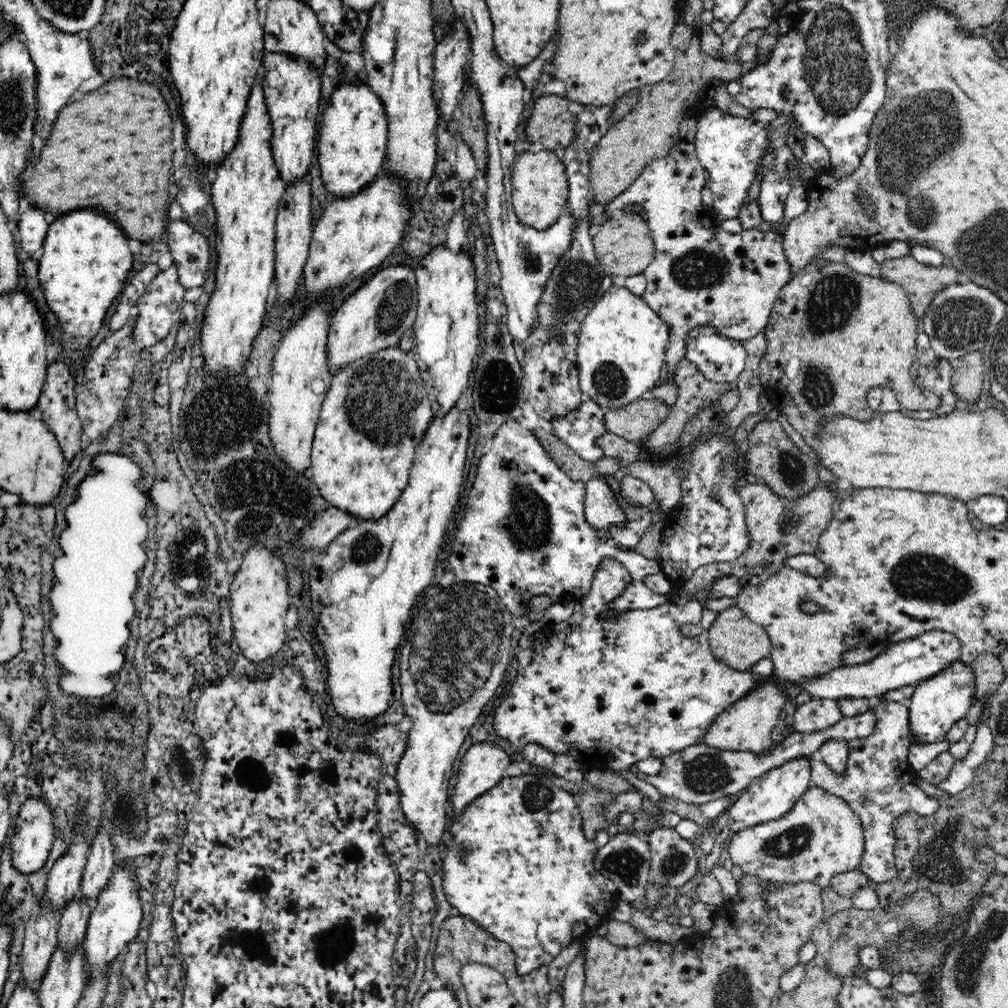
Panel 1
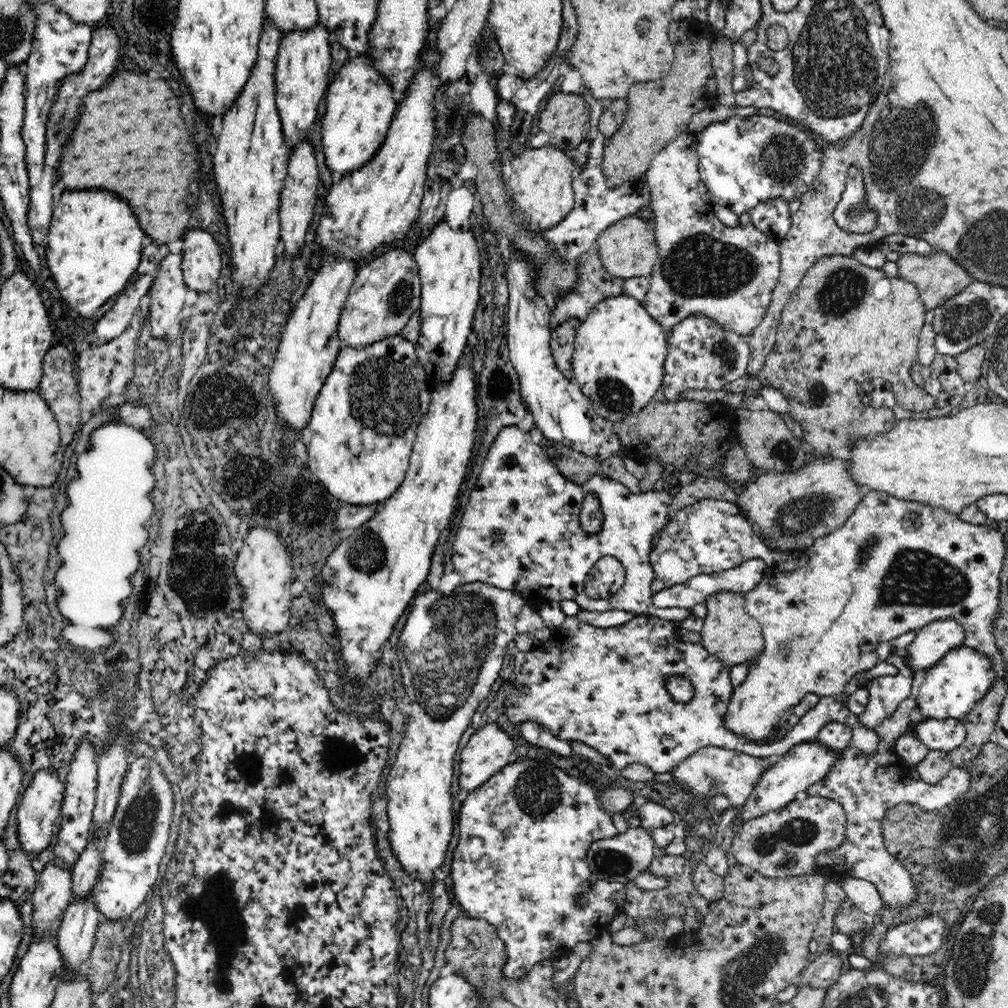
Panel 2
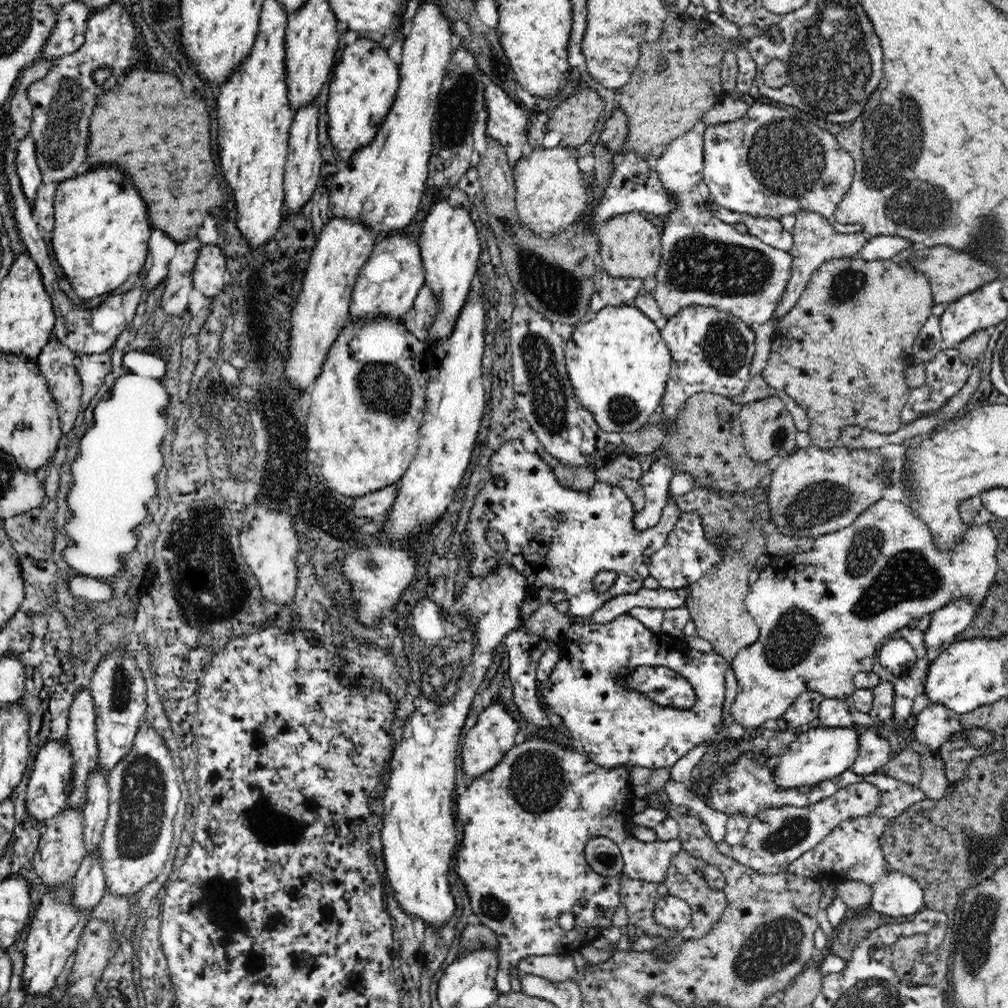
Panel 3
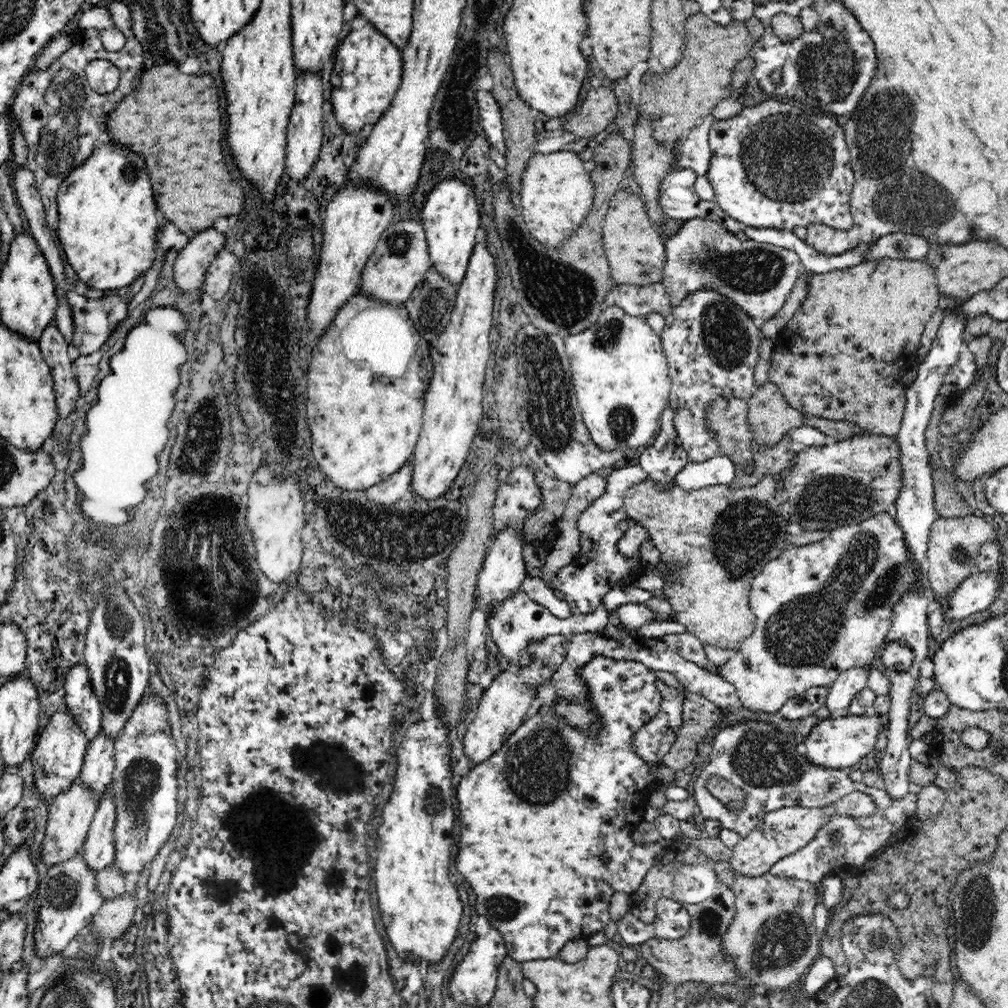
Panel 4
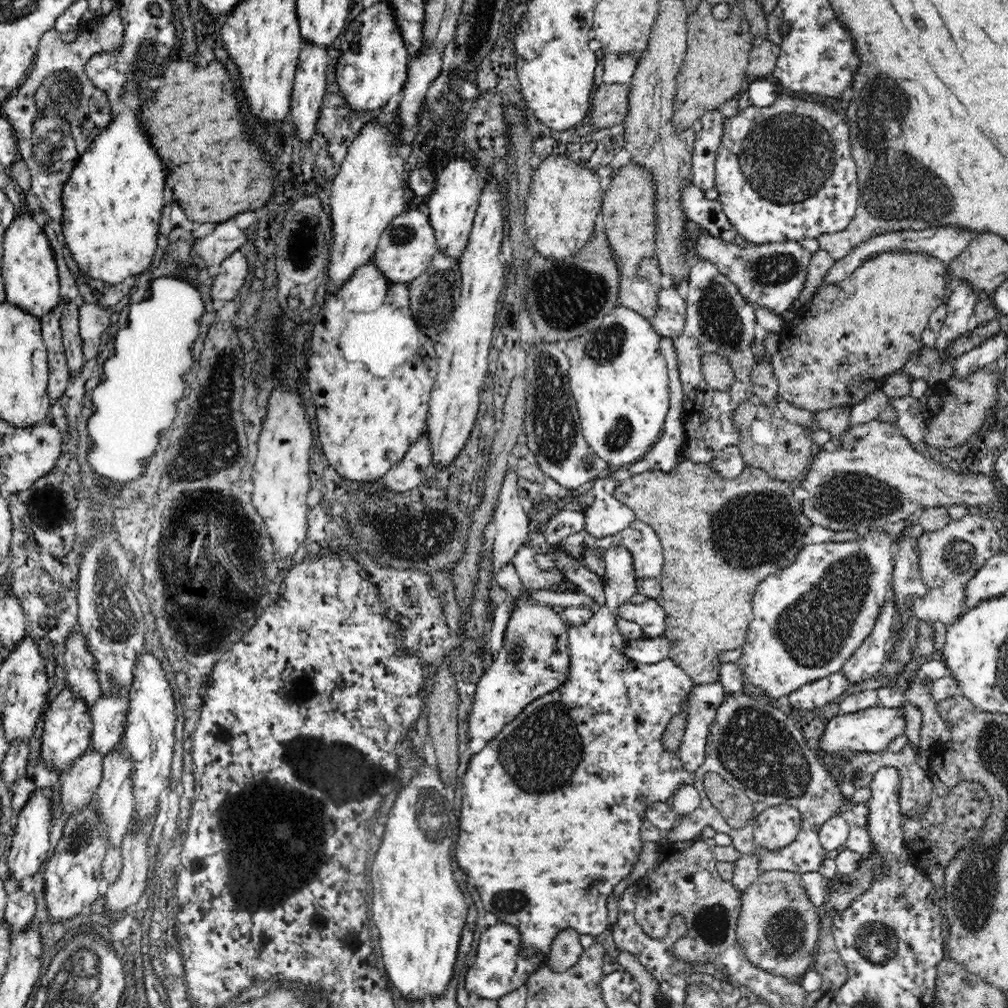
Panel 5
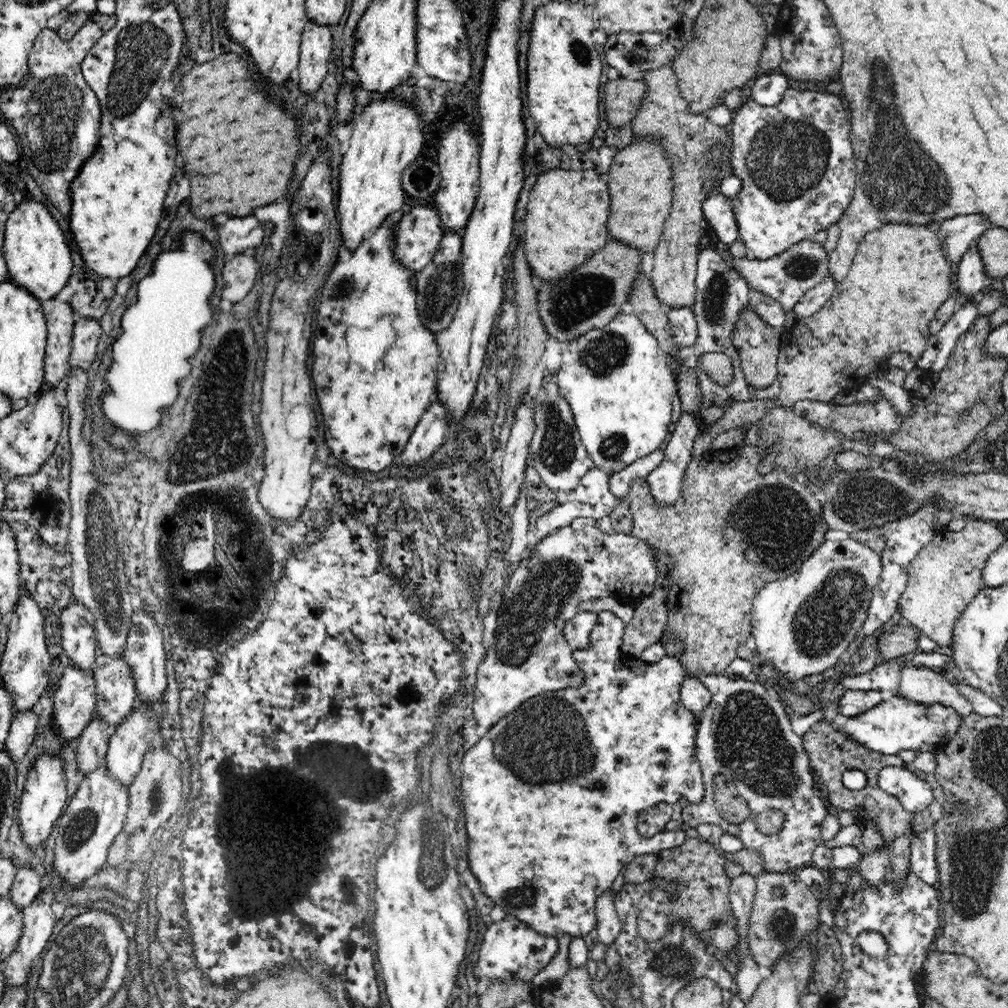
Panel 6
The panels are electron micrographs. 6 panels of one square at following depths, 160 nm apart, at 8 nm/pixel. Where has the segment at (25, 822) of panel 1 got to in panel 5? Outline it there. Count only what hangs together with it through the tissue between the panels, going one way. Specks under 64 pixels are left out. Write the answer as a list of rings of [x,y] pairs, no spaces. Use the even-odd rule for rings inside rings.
[[[70,686],[64,688],[60,691],[60,694],[48,705],[44,718],[44,727],[42,733],[42,743],[41,743],[41,756],[45,770],[50,770],[53,774],[64,774],[74,766],[75,759],[78,759],[80,755],[84,755],[87,752],[87,748],[91,744],[91,736],[93,729],[93,720],[90,710],[86,707],[84,699],[82,697],[76,696],[76,693],[70,689]]]

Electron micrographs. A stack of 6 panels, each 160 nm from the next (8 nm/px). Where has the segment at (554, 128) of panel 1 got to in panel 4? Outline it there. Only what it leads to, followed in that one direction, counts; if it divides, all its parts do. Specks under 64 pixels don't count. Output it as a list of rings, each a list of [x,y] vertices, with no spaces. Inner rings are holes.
[[[607,86],[592,88],[586,94],[586,99],[582,100],[582,106],[574,108],[562,124],[562,131],[573,132],[577,138],[587,138],[592,140],[596,134],[600,134],[616,118],[618,114],[617,90]]]

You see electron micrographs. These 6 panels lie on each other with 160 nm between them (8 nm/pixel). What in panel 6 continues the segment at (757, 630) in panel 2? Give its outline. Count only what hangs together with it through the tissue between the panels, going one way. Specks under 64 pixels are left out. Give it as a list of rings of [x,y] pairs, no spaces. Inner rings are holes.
[[[742,444],[734,448],[726,448],[725,450],[714,450],[702,456],[700,459],[691,460],[687,466],[682,480],[681,498],[674,504],[662,505],[652,497],[650,489],[645,478],[636,479],[631,485],[628,494],[619,500],[624,500],[629,510],[632,512],[632,519],[634,520],[634,528],[632,528],[632,536],[646,540],[655,549],[660,549],[661,552],[667,554],[675,560],[675,566],[668,572],[667,582],[669,584],[669,593],[664,605],[666,605],[666,612],[668,620],[666,630],[664,630],[664,638],[666,640],[670,634],[674,634],[676,639],[680,639],[684,643],[682,652],[678,654],[678,660],[684,665],[688,676],[695,676],[700,671],[704,673],[718,673],[723,674],[728,665],[738,658],[738,646],[745,644],[746,639],[752,636],[752,619],[751,612],[753,608],[753,600],[756,593],[764,588],[765,584],[773,580],[782,580],[788,578],[792,572],[798,569],[822,544],[829,530],[828,524],[823,518],[823,506],[819,496],[812,493],[812,490],[805,485],[803,478],[799,475],[791,475],[786,473],[782,467],[775,467],[772,472],[763,474],[759,471],[759,460],[761,459],[758,449],[754,445]]]

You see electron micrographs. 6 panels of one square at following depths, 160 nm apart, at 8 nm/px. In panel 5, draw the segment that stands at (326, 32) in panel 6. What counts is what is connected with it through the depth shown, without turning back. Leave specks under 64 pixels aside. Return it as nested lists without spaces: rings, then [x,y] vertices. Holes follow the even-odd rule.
[[[304,45],[301,49],[290,98],[293,125],[300,140],[310,140],[327,86],[327,48]]]

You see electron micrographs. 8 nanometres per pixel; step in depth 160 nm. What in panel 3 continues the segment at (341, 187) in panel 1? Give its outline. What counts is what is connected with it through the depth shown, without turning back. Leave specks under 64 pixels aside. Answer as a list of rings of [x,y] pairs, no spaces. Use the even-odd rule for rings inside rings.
[[[358,38],[344,48],[342,58],[333,66],[327,100],[328,138],[338,152],[348,156],[371,144],[394,102],[399,83],[399,64],[374,40]]]

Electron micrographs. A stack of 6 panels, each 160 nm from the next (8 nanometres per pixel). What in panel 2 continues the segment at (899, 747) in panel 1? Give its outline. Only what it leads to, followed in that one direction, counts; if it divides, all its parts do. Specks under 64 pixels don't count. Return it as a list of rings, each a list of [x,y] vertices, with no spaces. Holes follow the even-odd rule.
[[[906,697],[892,712],[875,728],[879,737],[877,751],[866,757],[854,746],[842,750],[832,770],[825,774],[824,780],[816,782],[808,788],[810,796],[828,797],[838,801],[847,815],[847,844],[840,850],[826,852],[816,856],[820,874],[826,876],[852,877],[867,880],[877,886],[883,904],[888,908],[912,906],[919,899],[910,874],[906,867],[896,860],[883,842],[883,818],[888,810],[902,802],[917,804],[924,810],[940,810],[954,802],[969,789],[970,773],[968,768],[953,769],[938,784],[926,784],[922,780],[914,780],[909,776],[910,767],[894,749],[895,740],[902,734],[909,734],[911,712],[916,706],[913,697]]]

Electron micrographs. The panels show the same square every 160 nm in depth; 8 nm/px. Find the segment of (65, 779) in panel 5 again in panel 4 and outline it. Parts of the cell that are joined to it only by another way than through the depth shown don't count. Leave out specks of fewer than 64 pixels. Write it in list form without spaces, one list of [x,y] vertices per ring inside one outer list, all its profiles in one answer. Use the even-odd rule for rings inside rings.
[[[80,777],[76,778],[71,788],[55,796],[49,806],[46,832],[40,850],[42,860],[48,868],[71,859],[82,850],[97,808],[98,804],[93,800],[93,794],[85,786],[81,786]]]

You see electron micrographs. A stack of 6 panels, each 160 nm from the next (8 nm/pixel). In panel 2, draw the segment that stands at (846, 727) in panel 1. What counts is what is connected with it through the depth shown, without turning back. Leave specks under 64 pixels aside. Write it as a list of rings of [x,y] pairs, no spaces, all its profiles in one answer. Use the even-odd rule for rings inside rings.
[[[903,673],[882,674],[871,684],[866,710],[858,715],[858,721],[866,728],[875,730],[890,713],[896,712],[897,705],[910,697],[913,676]],[[708,746],[690,754],[679,766],[671,771],[675,789],[681,790],[682,794],[704,794],[715,797],[724,795],[730,799],[732,808],[740,809],[744,802],[748,800],[749,793],[759,778],[771,767],[763,765],[765,758],[750,756],[737,750]]]

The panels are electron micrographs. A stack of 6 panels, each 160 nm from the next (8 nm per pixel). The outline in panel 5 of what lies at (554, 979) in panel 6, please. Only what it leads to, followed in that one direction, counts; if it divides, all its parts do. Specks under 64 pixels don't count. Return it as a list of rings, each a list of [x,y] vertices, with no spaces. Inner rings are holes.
[[[572,928],[561,930],[552,941],[546,956],[547,965],[558,973],[564,973],[577,963],[583,949],[578,931]]]

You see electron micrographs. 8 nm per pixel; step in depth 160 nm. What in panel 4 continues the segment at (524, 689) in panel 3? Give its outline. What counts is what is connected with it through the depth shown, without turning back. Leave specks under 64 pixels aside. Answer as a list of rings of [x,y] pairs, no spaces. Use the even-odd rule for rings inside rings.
[[[626,587],[623,589],[612,589],[608,594],[605,594],[596,608],[596,612],[592,614],[574,615],[571,614],[568,618],[556,618],[544,605],[540,606],[534,602],[521,588],[518,592],[512,594],[503,600],[496,603],[491,608],[491,613],[487,618],[488,628],[492,635],[492,640],[497,644],[499,652],[506,658],[509,663],[515,666],[522,666],[530,662],[531,656],[527,652],[527,644],[532,641],[539,641],[540,639],[548,638],[554,635],[576,635],[586,632],[602,631],[608,622],[608,612],[617,611],[619,606],[636,603],[638,605],[644,604],[650,598],[660,597],[665,599],[663,591],[648,592],[642,588]]]

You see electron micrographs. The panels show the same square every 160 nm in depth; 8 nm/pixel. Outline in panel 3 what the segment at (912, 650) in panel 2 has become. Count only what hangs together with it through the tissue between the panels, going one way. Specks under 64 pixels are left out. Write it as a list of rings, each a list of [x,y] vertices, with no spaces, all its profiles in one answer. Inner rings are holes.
[[[958,600],[933,612],[930,626],[924,632],[924,648],[925,646],[936,648],[936,646],[942,646],[942,642],[957,638],[971,626],[979,607],[980,604],[973,606],[967,600]]]

